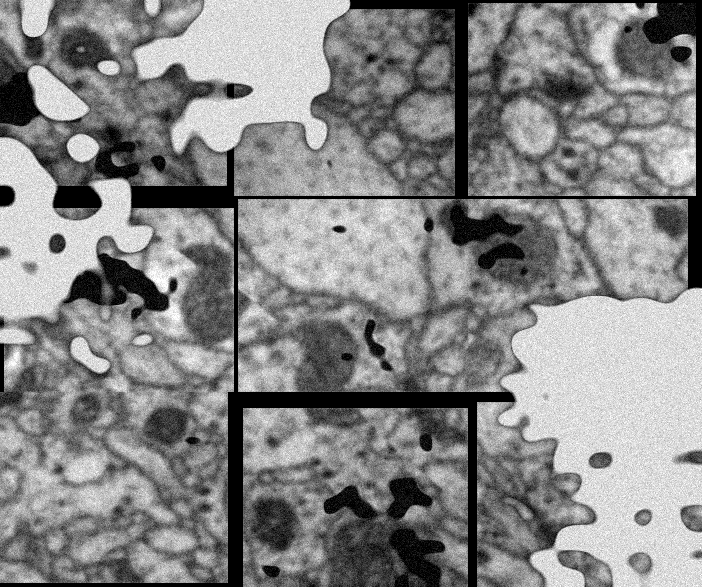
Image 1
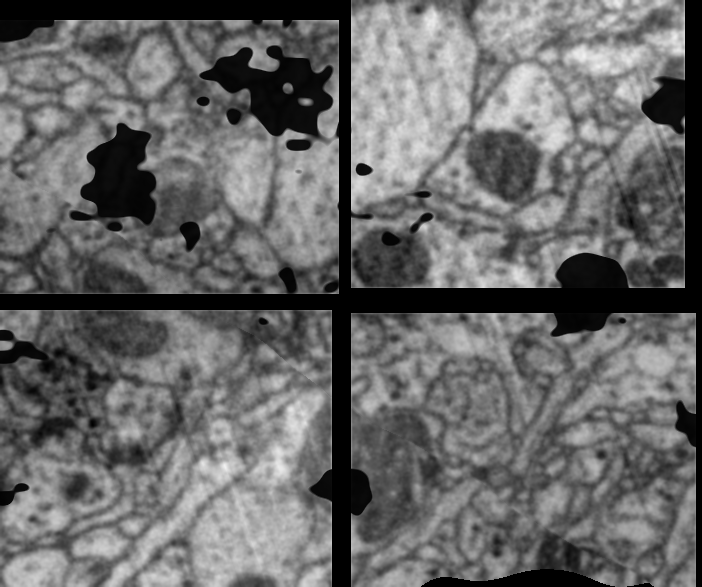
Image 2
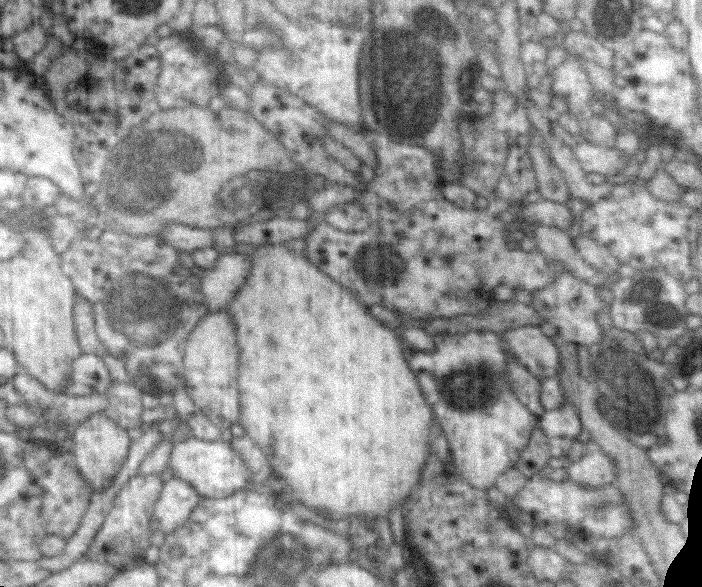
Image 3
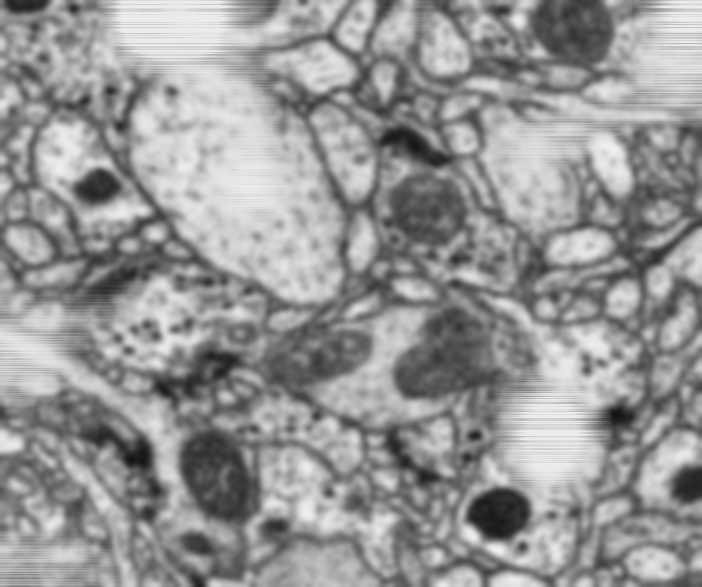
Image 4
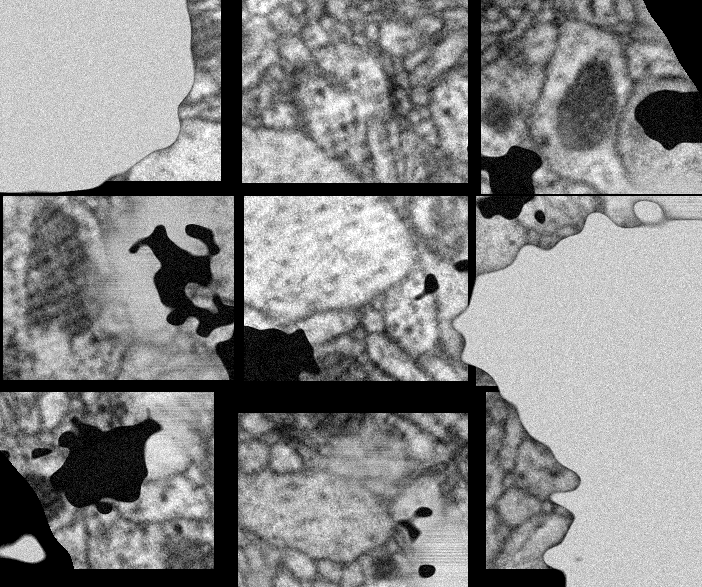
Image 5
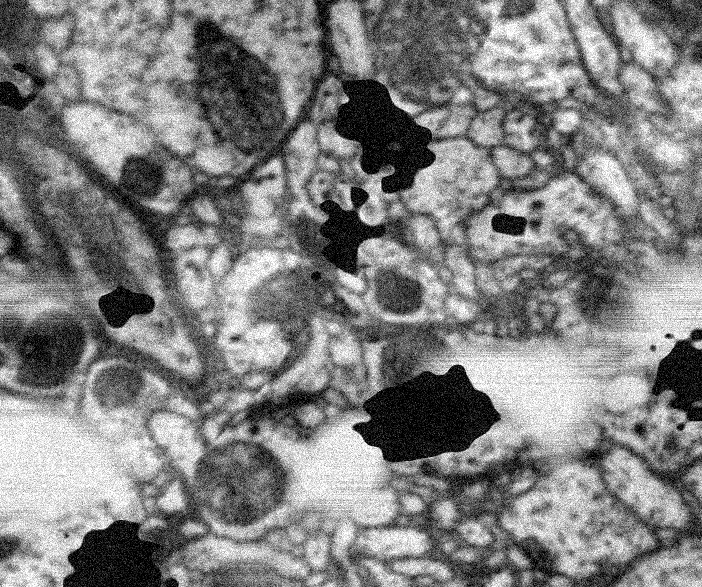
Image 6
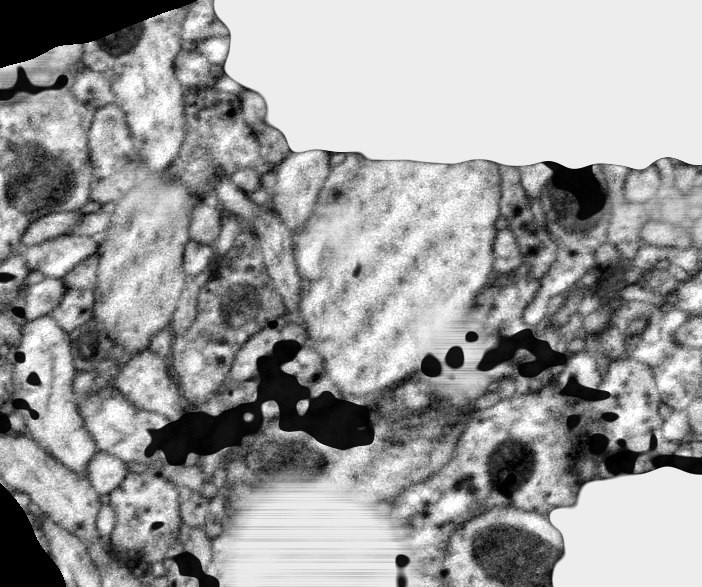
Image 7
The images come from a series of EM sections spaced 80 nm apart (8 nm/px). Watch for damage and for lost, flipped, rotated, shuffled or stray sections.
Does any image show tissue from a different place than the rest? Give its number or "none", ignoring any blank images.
6

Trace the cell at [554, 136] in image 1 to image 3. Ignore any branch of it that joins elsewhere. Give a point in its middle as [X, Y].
[99, 445]

